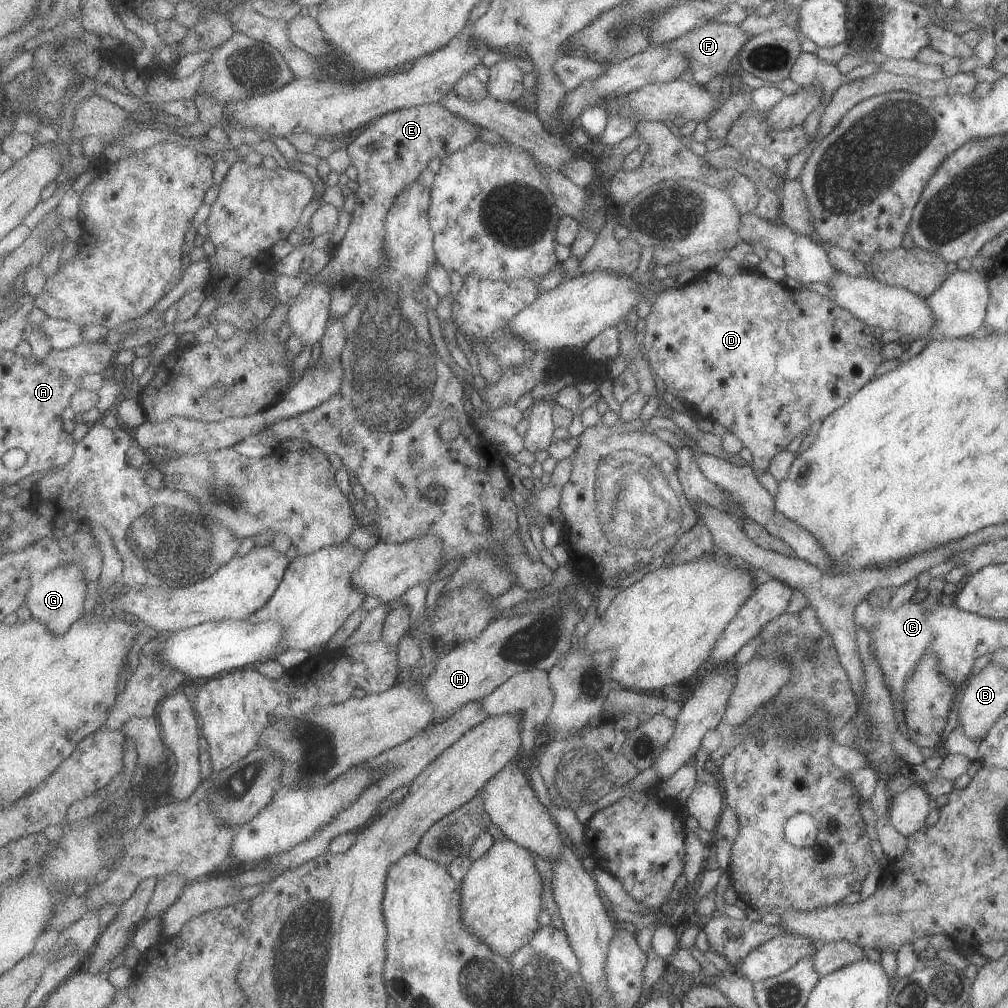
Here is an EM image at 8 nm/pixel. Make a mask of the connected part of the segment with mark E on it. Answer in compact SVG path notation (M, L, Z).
M441 103L424 104L411 108L404 108L395 112L390 112L376 119L364 132L361 133L347 146L351 156L352 164L358 170L358 189L355 193L355 208L351 223L337 253L324 266L323 270L314 277L317 282L333 280L336 284L342 284L344 281L370 281L379 276L379 270L387 270L387 250L385 250L385 222L387 216L395 204L397 197L405 191L415 180L420 180L421 172L429 166L433 158L443 159L470 144L473 144L481 136L481 128L474 122L457 116Z

